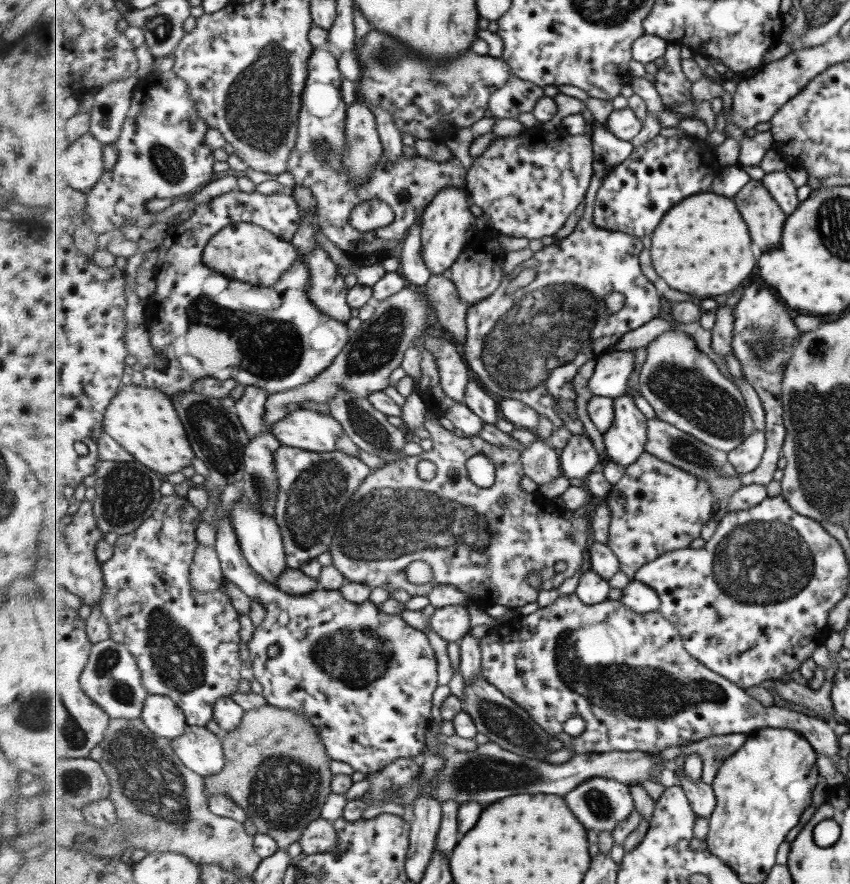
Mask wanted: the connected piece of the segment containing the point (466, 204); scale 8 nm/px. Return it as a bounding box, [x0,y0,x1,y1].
[422,188,482,275]

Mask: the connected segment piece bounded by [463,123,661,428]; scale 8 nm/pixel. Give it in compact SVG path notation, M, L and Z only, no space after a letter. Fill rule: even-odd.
M602 123L595 125L591 137L595 149L595 174L592 176L592 184L585 199L585 209L577 227L557 244L542 248L534 253L530 259L517 265L502 280L501 286L491 296L469 307L466 318L468 339L463 346L464 358L470 369L482 381L483 387L498 399L521 400L523 404L531 406L537 413L545 414L553 422L555 428L565 427L565 420L555 414L553 407L559 407L561 411L573 416L575 420L579 420L577 404L575 403L577 394L575 394L574 389L571 389L571 379L577 374L577 368L589 360L597 360L621 340L620 336L627 334L628 330L635 330L635 328L647 324L649 320L653 320L661 312L661 294L653 286L653 281L649 280L644 273L640 263L640 254L645 250L643 242L639 237L632 234L601 228L594 220L596 196L605 182L605 176L618 164L627 160L632 155L635 146L632 141L617 138ZM527 268L532 268L536 272L534 279L528 285L518 288L511 295L505 294L507 286ZM611 292L622 292L627 296L623 310L617 314L611 314L605 308L605 296ZM565 366L567 368L571 366L571 368L567 374L559 372L559 384L561 384L563 399L561 402L555 402L553 392L561 394L559 386L557 386L557 390L549 390L549 392L541 388L545 384L545 380L549 380L553 368L559 370Z

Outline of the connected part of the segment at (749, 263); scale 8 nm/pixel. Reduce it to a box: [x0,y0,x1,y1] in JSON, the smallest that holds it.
[652,191,757,299]

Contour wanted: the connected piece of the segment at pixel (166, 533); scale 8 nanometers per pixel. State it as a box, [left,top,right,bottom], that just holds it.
[99,494,243,727]

